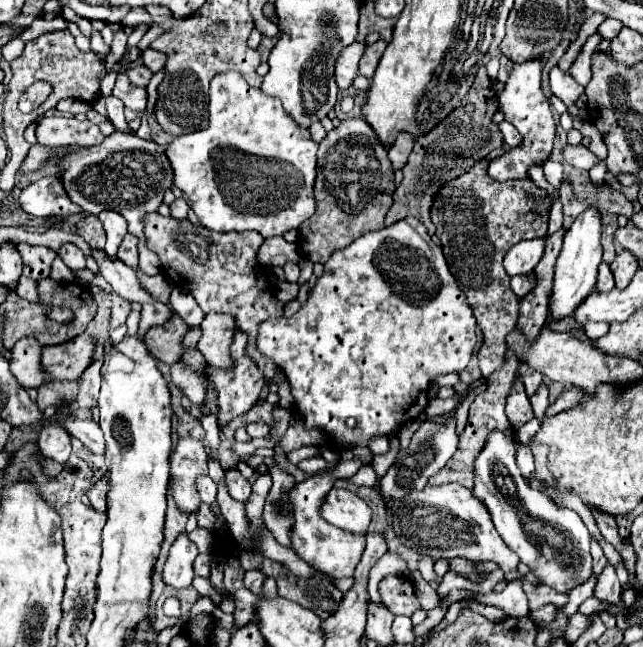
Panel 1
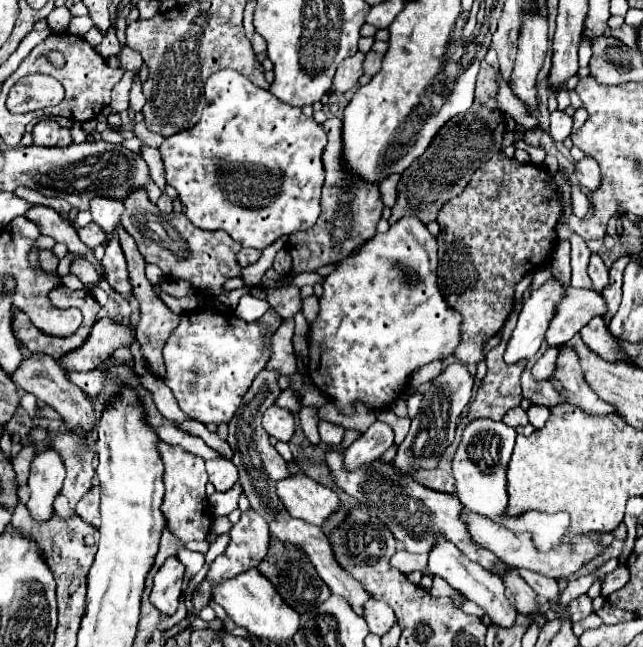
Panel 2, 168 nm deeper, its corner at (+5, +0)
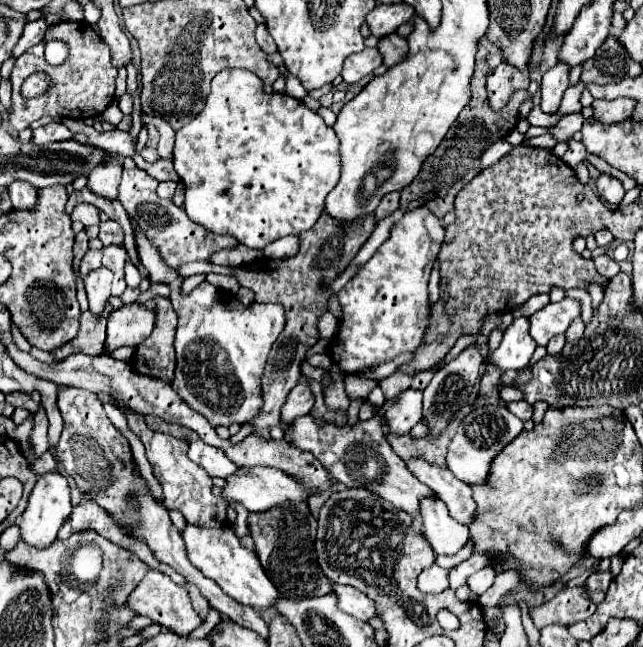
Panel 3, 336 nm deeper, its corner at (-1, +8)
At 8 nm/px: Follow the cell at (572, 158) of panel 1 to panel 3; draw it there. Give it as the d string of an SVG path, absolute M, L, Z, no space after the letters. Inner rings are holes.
M601 173L601 175L595 179L595 185L597 185L597 193L599 193L605 201L609 201L609 203L615 205L615 207L621 203L625 191L623 191L623 185L621 185L619 179L615 179L615 177L607 175L607 173Z

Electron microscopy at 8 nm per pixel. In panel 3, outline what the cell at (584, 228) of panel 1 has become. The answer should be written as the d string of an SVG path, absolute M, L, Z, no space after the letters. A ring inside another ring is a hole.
M517 317L507 327L501 345L493 351L487 363L493 363L503 371L523 369L529 365L529 359L535 353L537 345L535 341L531 341L531 335L527 333L527 321L529 317Z

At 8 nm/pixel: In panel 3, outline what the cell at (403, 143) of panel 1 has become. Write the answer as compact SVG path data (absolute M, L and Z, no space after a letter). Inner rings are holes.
M399 191L387 193L387 197L383 197L383 201L379 203L379 207L377 207L377 211L375 211L375 217L383 219L383 217L391 215L397 207L399 207Z

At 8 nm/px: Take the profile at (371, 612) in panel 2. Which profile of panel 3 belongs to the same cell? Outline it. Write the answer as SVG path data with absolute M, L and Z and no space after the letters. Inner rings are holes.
M333 585L333 593L337 593L339 603L337 607L349 615L353 615L359 621L371 621L377 617L375 613L375 601L361 593L359 589L351 585Z

